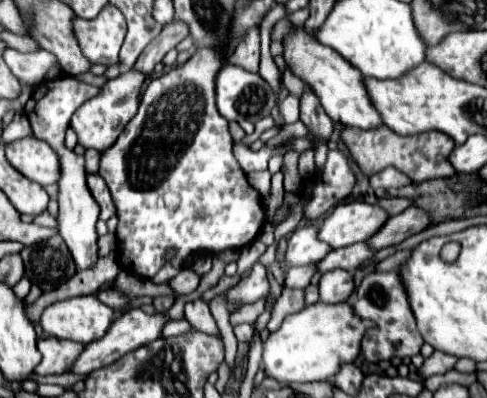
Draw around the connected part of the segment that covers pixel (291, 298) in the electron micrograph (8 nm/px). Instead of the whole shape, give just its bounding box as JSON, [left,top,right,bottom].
[268,288,304,332]

